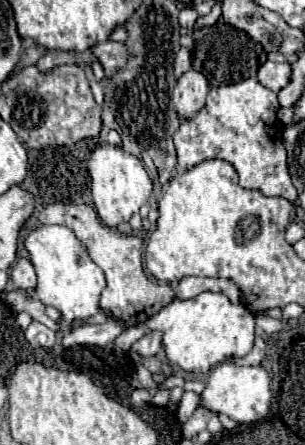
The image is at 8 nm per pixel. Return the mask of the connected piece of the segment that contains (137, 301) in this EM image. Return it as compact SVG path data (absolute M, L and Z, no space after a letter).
M48 204L40 212L40 224L50 226L50 224L60 224L68 226L76 238L86 246L88 256L104 270L108 286L102 292L100 298L100 308L108 310L114 318L124 320L128 326L136 326L144 320L148 320L152 314L156 314L160 308L170 304L174 300L174 290L170 284L156 284L152 282L142 268L142 238L138 234L124 236L118 230L112 230L104 226L92 206L86 204Z

